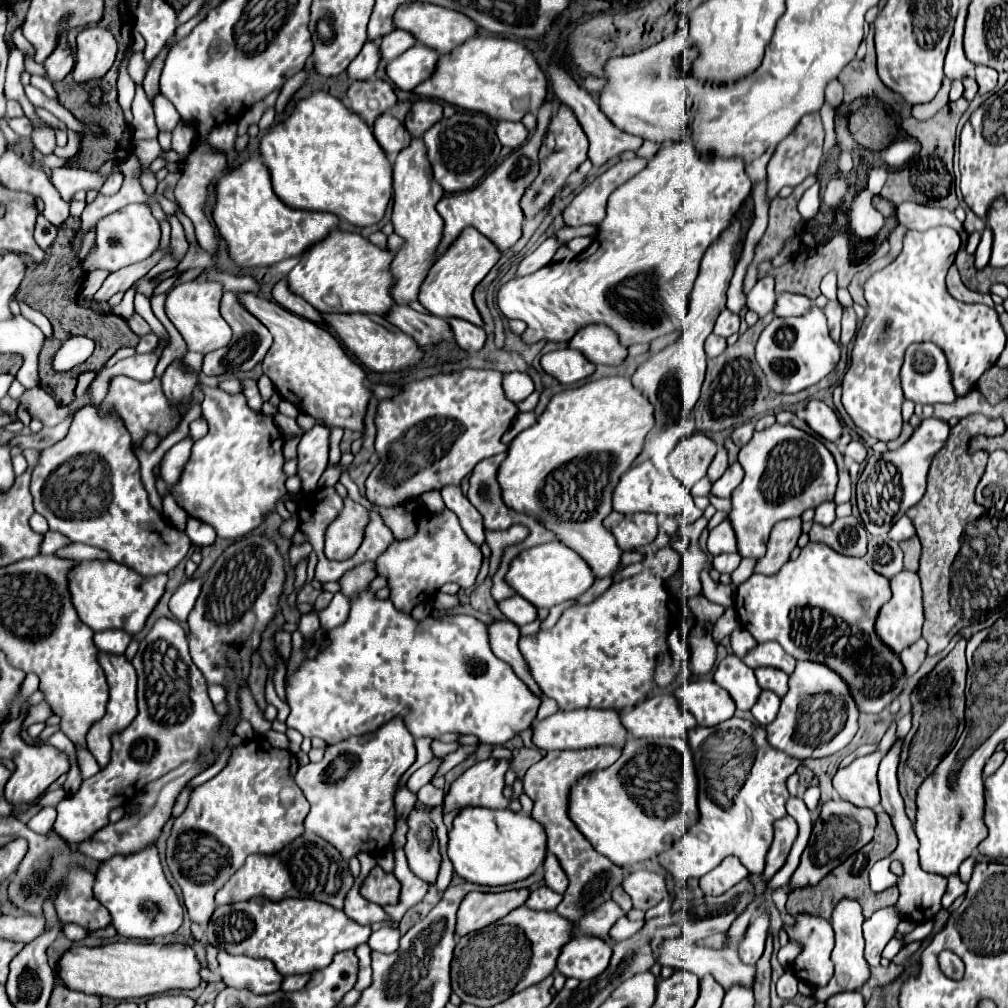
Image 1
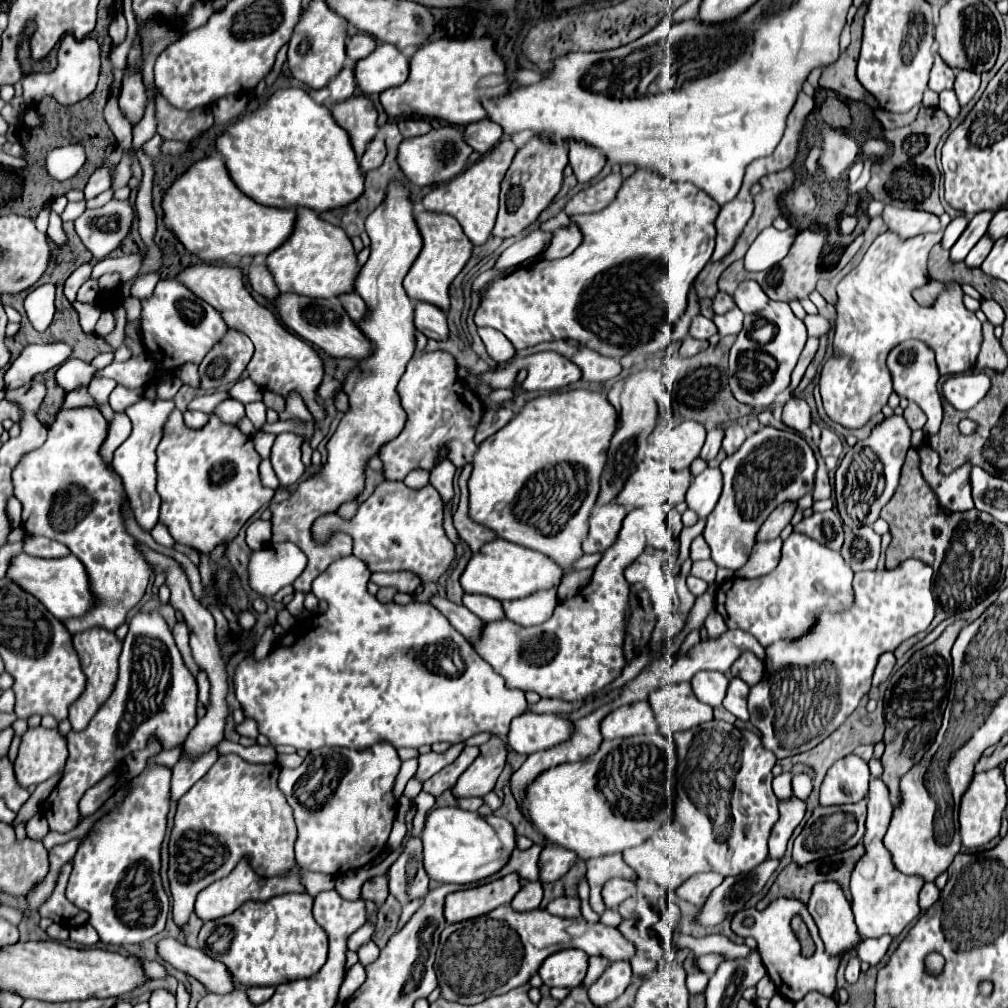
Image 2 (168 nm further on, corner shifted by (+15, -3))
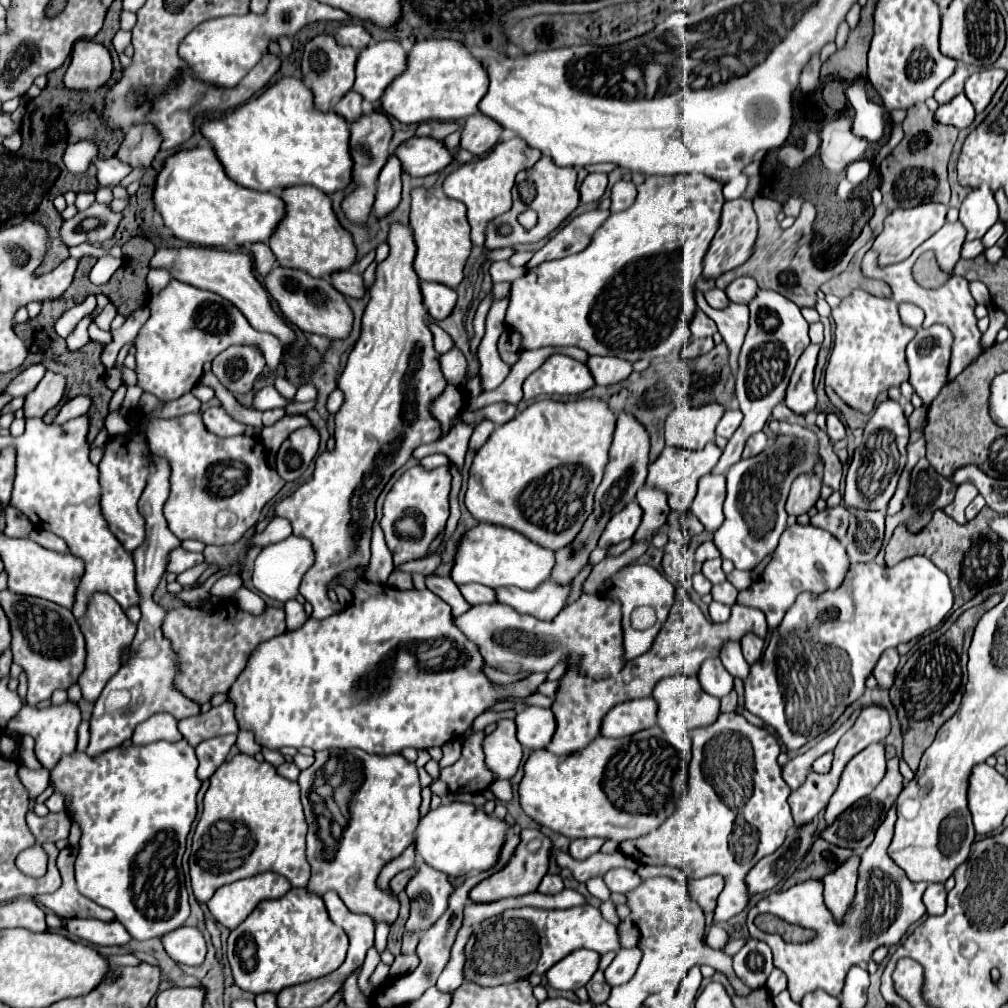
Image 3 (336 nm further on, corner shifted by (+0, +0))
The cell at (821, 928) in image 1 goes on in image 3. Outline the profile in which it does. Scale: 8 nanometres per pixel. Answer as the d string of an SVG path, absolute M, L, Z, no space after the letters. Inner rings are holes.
M892 806L886 814L886 820L876 830L874 842L862 852L856 898L842 926L834 922L832 914L822 902L822 882L820 880L806 880L802 884L788 888L786 892L774 892L762 898L756 906L748 910L746 926L750 930L750 936L766 942L772 948L774 966L780 968L788 976L788 992L794 1002L800 1002L808 992L814 992L814 990L824 990L830 996L840 998L850 966L868 962L872 958L872 952L878 946L898 944L902 936L906 934L906 930L926 914L926 908L922 904L922 894L928 884L908 880L902 868L896 866L892 858L888 856L888 844L892 842L894 824L896 824L896 808ZM762 912L774 914L782 918L784 922L816 930L818 936L812 942L788 944L782 940L780 934L764 934L752 922Z

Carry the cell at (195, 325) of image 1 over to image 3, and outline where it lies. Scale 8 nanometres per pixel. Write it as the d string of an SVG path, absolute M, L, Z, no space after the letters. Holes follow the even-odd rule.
M170 280L170 284L150 300L148 308L150 318L136 336L136 376L138 386L144 392L154 394L162 402L172 402L192 390L192 386L202 376L204 362L212 362L222 350L232 344L254 344L264 352L274 388L288 400L288 404L284 406L286 414L306 414L314 408L316 402L296 402L296 386L278 374L282 358L280 340L272 334L256 332L248 324L244 314L240 314L240 310L228 304L228 300L224 300L222 296L178 280Z

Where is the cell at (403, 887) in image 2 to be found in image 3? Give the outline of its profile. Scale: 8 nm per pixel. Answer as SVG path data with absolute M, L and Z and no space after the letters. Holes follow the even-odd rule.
M420 862L416 876L406 886L406 894L412 902L406 930L424 932L430 928L444 914L450 892L452 884L448 882L448 876Z

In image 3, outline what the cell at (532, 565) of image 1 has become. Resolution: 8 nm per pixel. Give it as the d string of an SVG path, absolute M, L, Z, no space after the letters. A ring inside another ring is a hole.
M480 524L462 538L456 564L452 568L452 580L456 584L476 582L488 588L516 586L522 590L534 590L552 576L552 568L556 564L554 558L556 556L552 550L546 550L540 544L534 544L526 536L518 534L516 530L510 530L504 526Z

